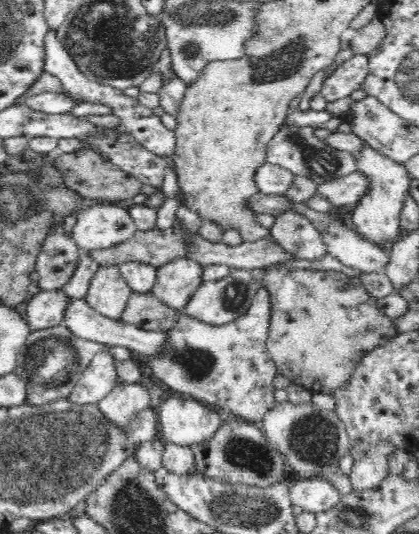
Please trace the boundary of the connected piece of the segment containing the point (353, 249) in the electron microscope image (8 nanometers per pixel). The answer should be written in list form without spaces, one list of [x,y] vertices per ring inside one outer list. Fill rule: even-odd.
[[[333,221],[321,234],[327,253],[351,269],[362,273],[379,273],[389,265],[391,254],[366,239],[341,221]]]

